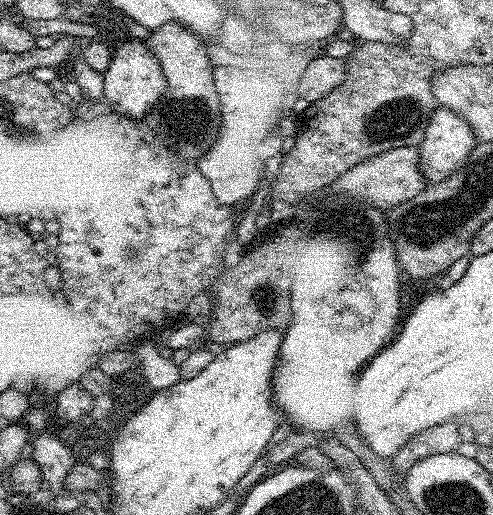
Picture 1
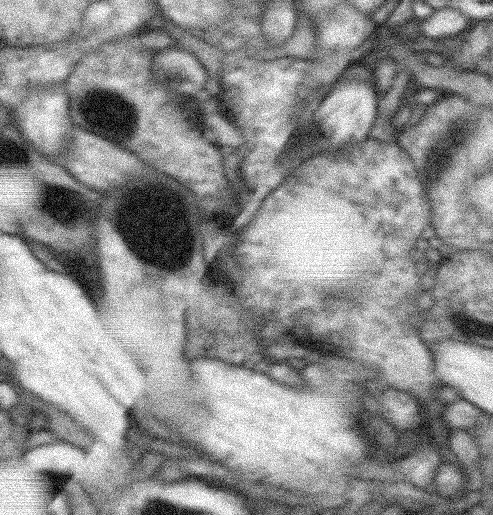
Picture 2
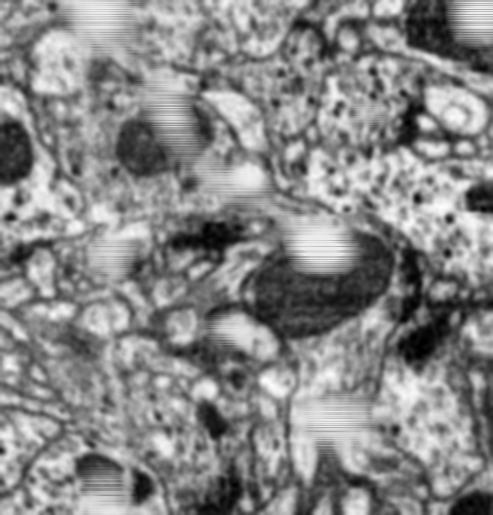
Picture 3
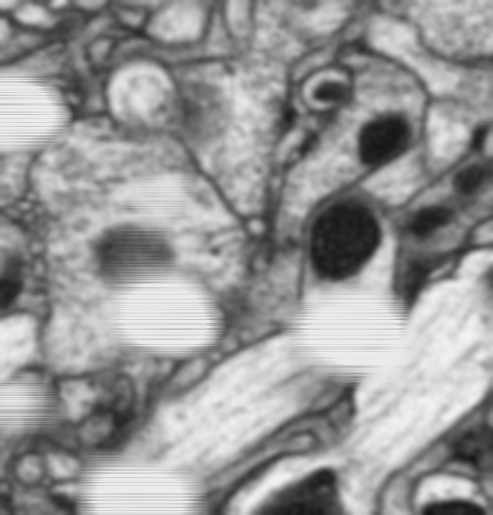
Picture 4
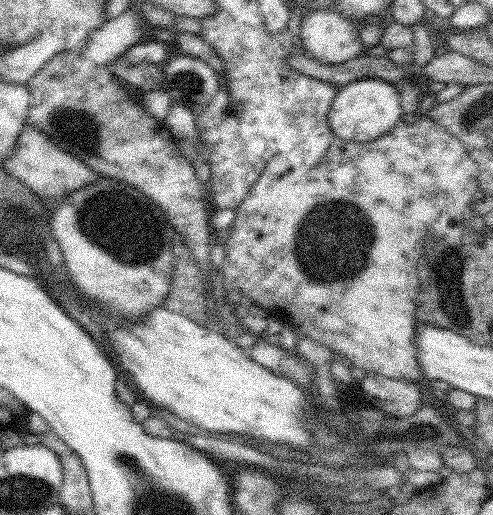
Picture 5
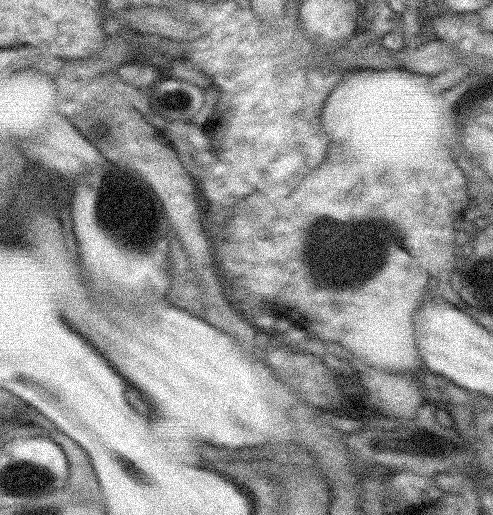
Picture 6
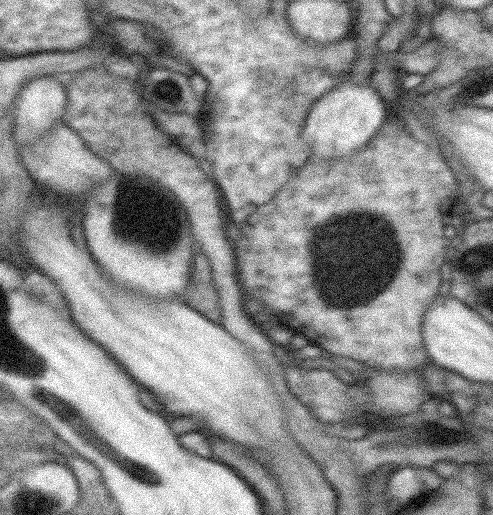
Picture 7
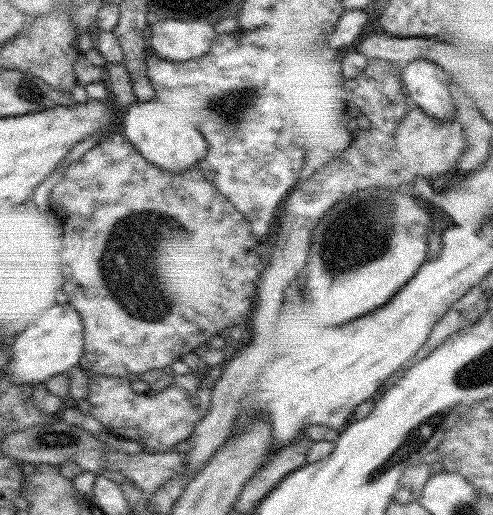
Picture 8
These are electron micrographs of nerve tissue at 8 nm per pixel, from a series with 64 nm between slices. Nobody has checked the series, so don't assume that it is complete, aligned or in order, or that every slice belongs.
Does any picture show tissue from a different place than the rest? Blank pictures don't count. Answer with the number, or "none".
3

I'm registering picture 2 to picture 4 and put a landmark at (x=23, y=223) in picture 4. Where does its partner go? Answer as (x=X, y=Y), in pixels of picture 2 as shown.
(x=439, y=261)

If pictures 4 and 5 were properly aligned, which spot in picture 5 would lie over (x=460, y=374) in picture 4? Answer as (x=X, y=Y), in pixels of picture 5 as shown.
(x=8, y=355)

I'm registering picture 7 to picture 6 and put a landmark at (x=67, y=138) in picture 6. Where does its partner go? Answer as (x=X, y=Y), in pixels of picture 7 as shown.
(x=77, y=156)

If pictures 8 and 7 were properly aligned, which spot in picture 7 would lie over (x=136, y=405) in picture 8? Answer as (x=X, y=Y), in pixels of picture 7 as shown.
(x=365, y=392)

